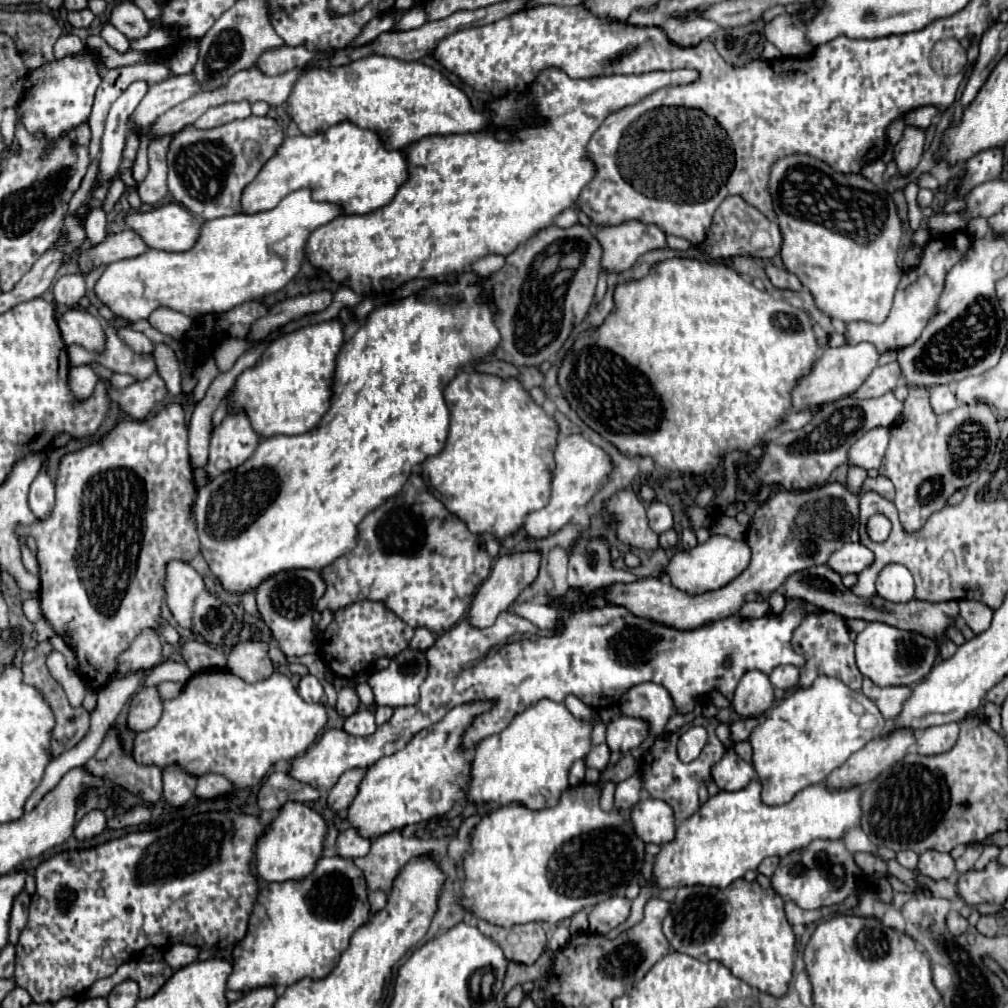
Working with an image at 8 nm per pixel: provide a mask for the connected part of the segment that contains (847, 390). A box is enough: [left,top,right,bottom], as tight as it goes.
[793,342,881,412]

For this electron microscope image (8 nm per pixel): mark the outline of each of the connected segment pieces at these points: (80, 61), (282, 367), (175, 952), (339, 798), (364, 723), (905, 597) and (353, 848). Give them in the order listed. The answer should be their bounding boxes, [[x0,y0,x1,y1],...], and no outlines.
[[21,48,101,138],[231,318,343,438],[163,944,199,970],[329,768,367,812],[345,710,377,736],[877,564,913,602],[337,826,371,858]]

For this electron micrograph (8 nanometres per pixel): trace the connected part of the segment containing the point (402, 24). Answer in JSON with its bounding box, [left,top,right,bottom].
[395,4,427,30]

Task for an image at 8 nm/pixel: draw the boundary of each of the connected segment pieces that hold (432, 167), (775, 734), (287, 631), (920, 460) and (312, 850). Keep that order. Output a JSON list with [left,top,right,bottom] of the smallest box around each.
[[305,70,699,294],[749,676,887,806],[255,570,325,654],[879,388,999,532],[257,802,327,882]]

